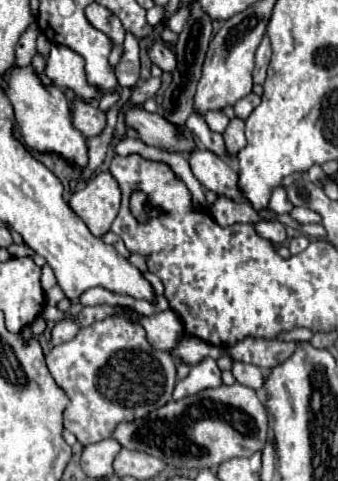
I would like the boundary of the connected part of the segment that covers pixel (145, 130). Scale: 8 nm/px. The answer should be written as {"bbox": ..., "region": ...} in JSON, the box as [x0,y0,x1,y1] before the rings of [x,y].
{"bbox":[124,105,196,151],"region":[[[130,105],[124,111],[126,127],[134,129],[146,145],[162,147],[168,151],[192,151],[196,145],[186,139],[172,123],[168,123],[158,113],[148,113],[142,107]]]}

